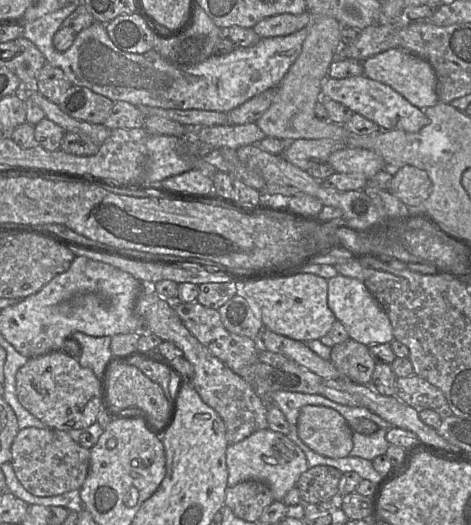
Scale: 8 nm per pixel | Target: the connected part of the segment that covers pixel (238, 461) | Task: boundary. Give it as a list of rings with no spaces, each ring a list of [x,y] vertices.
[[[269,429],[257,431],[236,443],[229,444],[226,451],[228,487],[256,480],[268,485],[274,501],[283,501],[287,492],[295,487],[300,475],[308,470],[308,462],[303,451],[286,435]]]

